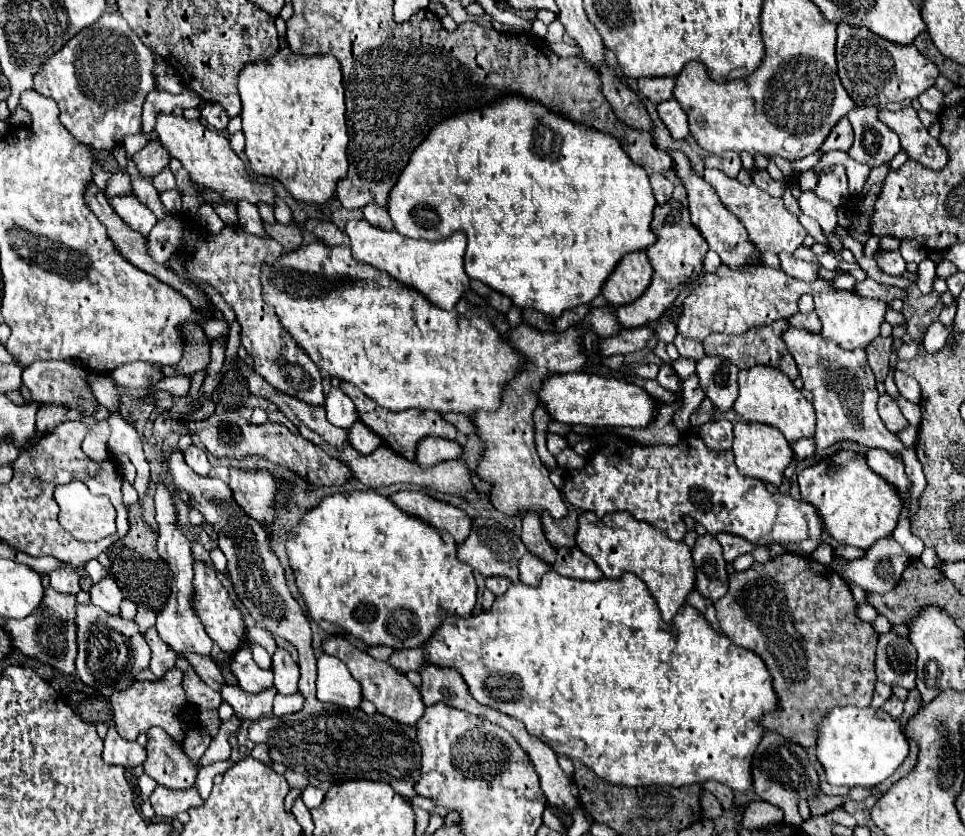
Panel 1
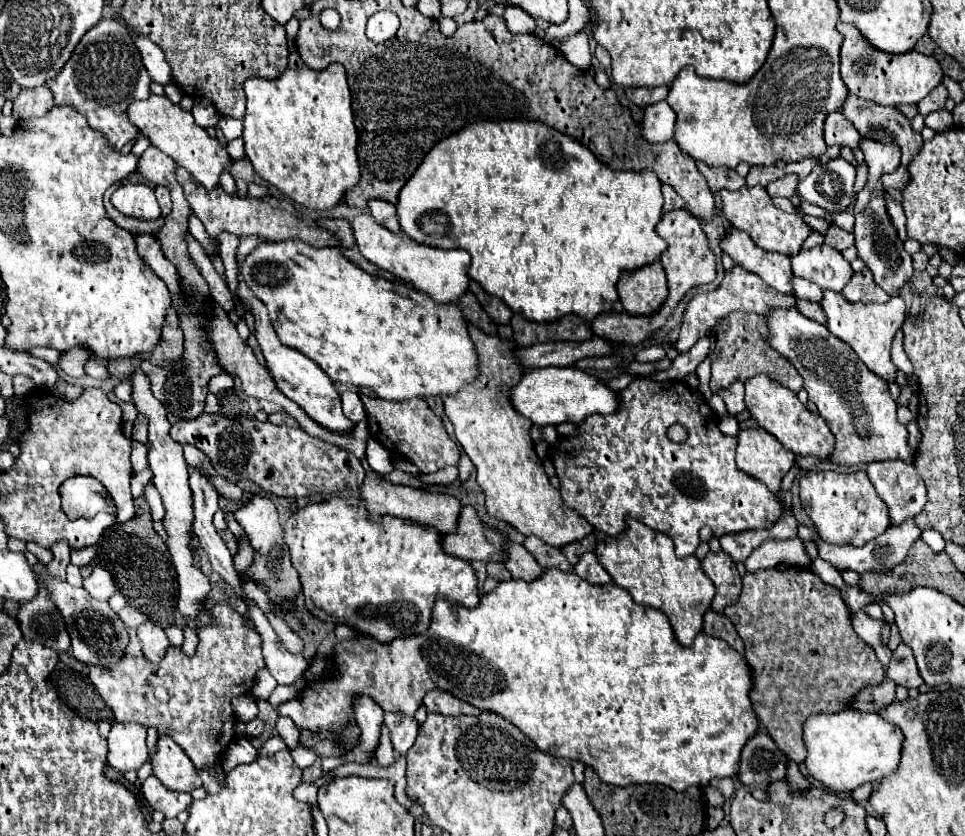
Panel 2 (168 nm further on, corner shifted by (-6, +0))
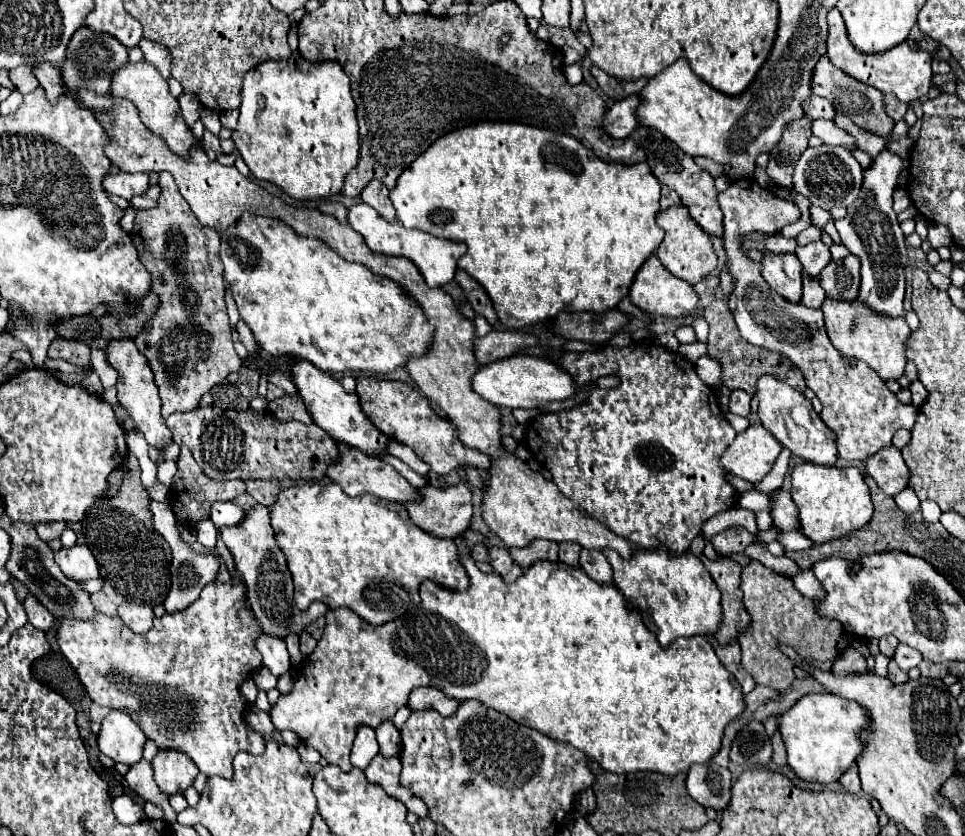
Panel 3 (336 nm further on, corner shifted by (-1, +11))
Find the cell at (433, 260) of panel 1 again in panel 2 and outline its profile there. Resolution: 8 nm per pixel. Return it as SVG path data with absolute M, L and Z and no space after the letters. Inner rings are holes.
M358 214L352 220L352 230L356 238L356 246L360 254L380 270L390 272L392 276L400 278L404 284L414 286L416 290L424 292L436 304L450 304L458 302L458 298L468 290L468 268L470 268L470 254L466 250L444 250L420 244L408 238L404 232L390 232L382 224L378 224L370 214Z

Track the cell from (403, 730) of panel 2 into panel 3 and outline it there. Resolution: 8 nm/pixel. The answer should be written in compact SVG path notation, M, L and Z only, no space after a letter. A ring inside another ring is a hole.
M391 721L379 725L377 731L377 741L381 747L381 755L383 757L397 757L401 753L401 737L399 737L399 729L395 729L395 725Z

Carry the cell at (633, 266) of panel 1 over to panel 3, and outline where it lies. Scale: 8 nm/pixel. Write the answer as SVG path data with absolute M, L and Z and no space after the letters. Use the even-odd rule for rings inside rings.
M651 255L643 267L639 269L639 273L635 275L635 281L631 285L629 291L629 299L643 311L647 313L655 313L655 315L663 315L663 317L671 317L671 319L679 319L679 317L687 317L693 311L697 311L699 305L699 295L695 293L693 285L671 275L663 263L657 259L657 255Z

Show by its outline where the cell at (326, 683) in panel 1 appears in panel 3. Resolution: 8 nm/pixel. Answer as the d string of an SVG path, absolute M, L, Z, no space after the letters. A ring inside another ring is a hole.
M371 727L359 729L351 749L351 763L357 769L365 769L377 753L379 753L379 743L375 739L375 731Z

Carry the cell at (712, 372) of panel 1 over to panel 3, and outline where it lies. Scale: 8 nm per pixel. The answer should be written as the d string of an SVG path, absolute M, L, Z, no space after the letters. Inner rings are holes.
M733 391L731 397L729 397L729 411L735 413L735 415L741 415L741 417L747 417L749 415L749 401L751 397L743 391Z

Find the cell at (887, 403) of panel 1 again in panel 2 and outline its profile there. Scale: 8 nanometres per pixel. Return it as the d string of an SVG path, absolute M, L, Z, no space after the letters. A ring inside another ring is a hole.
M910 420L910 422L906 424L906 428L908 428L908 444L910 444L912 450L916 450L918 444L920 444L920 430L918 430L916 420Z

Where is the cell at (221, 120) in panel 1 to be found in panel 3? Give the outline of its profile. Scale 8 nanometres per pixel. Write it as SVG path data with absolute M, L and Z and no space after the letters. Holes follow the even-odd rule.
M185 93L179 95L177 101L179 101L179 109L181 109L181 117L183 117L185 125L191 127L199 119L199 115L203 111L203 105L199 103L199 99L195 99L191 95L185 95Z

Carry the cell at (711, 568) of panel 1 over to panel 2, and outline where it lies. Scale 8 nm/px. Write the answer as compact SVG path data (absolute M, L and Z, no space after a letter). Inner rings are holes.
M708 552L702 560L702 570L716 586L716 596L712 600L712 610L724 612L726 606L734 604L742 590L742 578L736 570L734 560L724 552Z

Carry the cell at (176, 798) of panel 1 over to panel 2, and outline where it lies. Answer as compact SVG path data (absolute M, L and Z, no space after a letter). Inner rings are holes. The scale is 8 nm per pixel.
M150 776L148 780L142 782L142 794L144 794L146 802L154 810L160 810L166 818L176 818L178 812L188 810L192 804L190 794L168 790L156 776Z

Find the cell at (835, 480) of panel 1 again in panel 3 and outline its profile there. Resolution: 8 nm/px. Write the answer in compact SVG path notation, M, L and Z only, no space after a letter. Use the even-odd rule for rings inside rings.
M801 463L791 473L793 487L791 497L799 511L799 531L813 543L827 543L861 529L873 513L869 487L863 481L863 473L857 467L821 467L813 463Z

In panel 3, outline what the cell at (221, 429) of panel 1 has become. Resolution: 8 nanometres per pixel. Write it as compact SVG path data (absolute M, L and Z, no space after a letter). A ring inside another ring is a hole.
M197 407L185 413L173 413L167 419L167 427L173 433L177 445L189 447L193 459L203 473L211 479L319 479L325 477L325 469L331 459L337 459L339 449L319 425L299 421L277 421L271 411L235 411Z

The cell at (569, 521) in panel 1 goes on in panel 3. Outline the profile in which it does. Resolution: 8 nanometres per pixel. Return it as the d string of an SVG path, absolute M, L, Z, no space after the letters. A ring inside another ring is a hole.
M571 543L559 545L559 561L567 563L569 567L579 569L579 553L581 553L581 549L577 545L571 545Z

